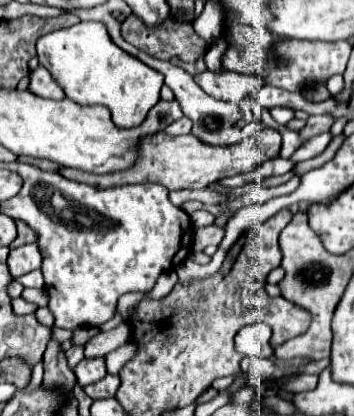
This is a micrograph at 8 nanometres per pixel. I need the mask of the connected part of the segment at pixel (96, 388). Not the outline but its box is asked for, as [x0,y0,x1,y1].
[85,374,119,400]

